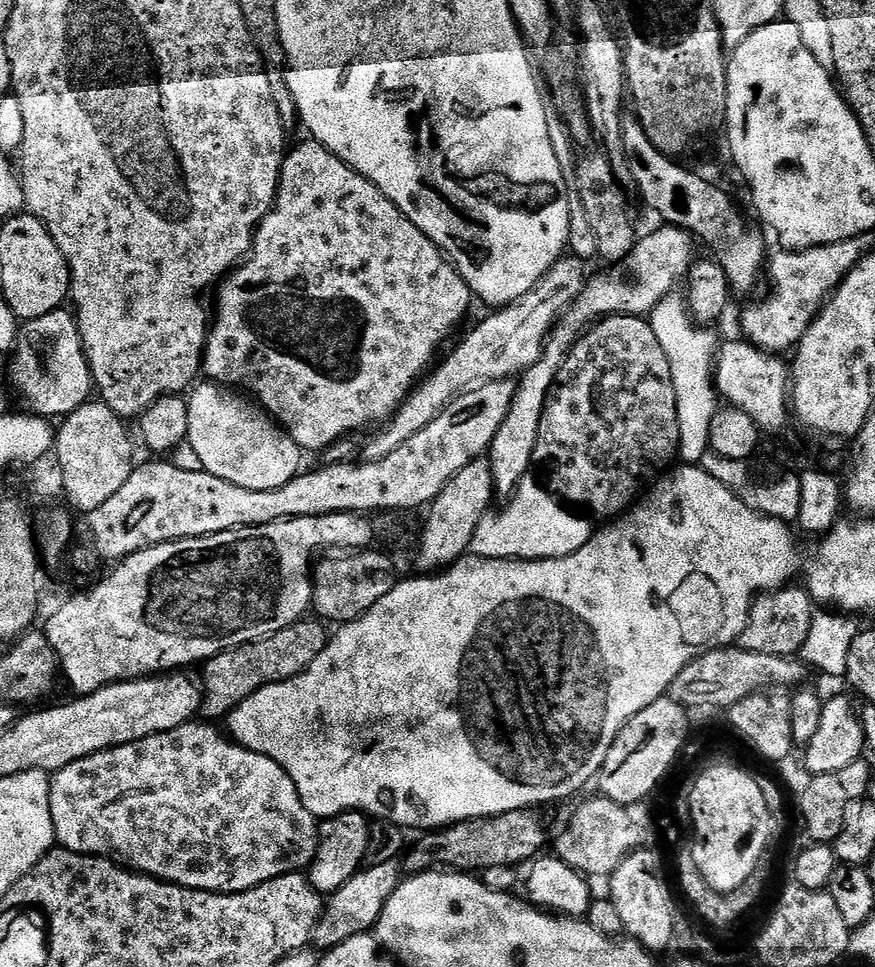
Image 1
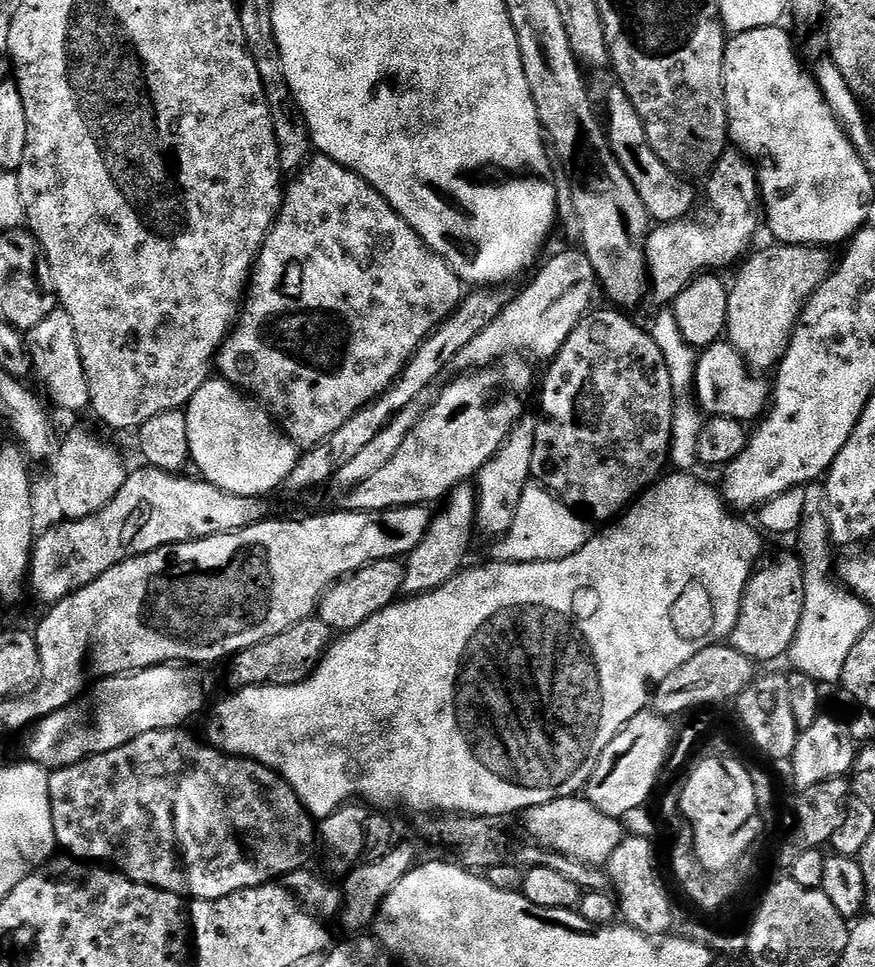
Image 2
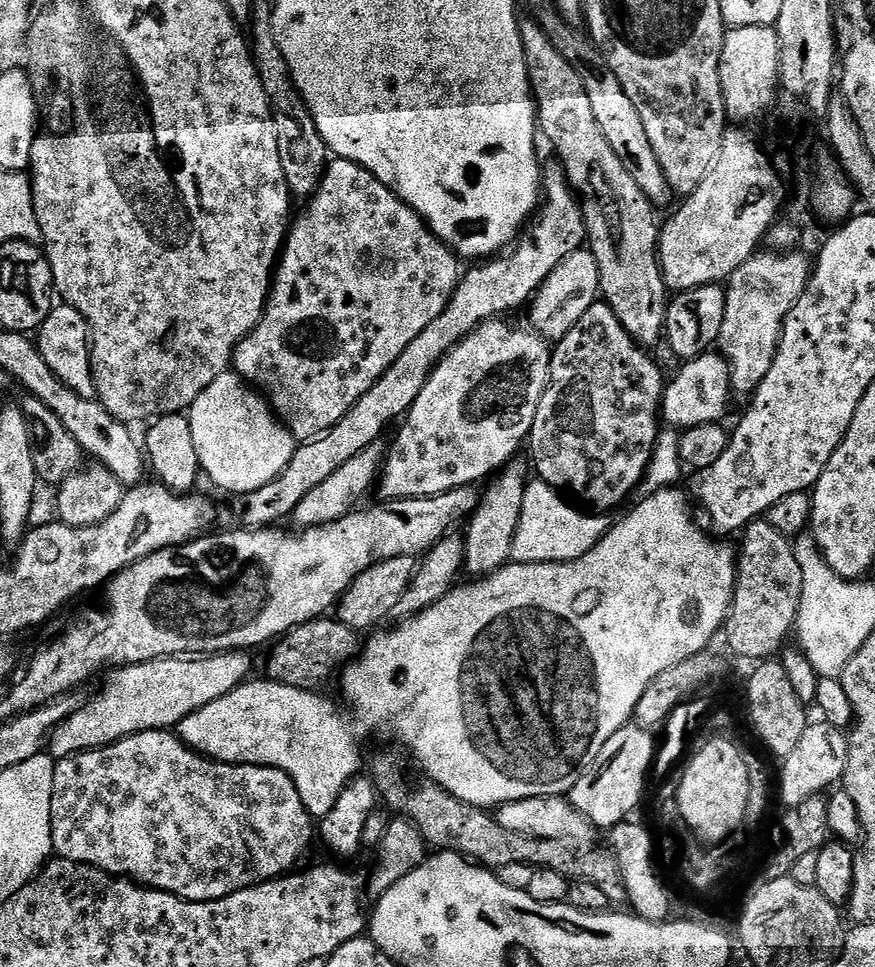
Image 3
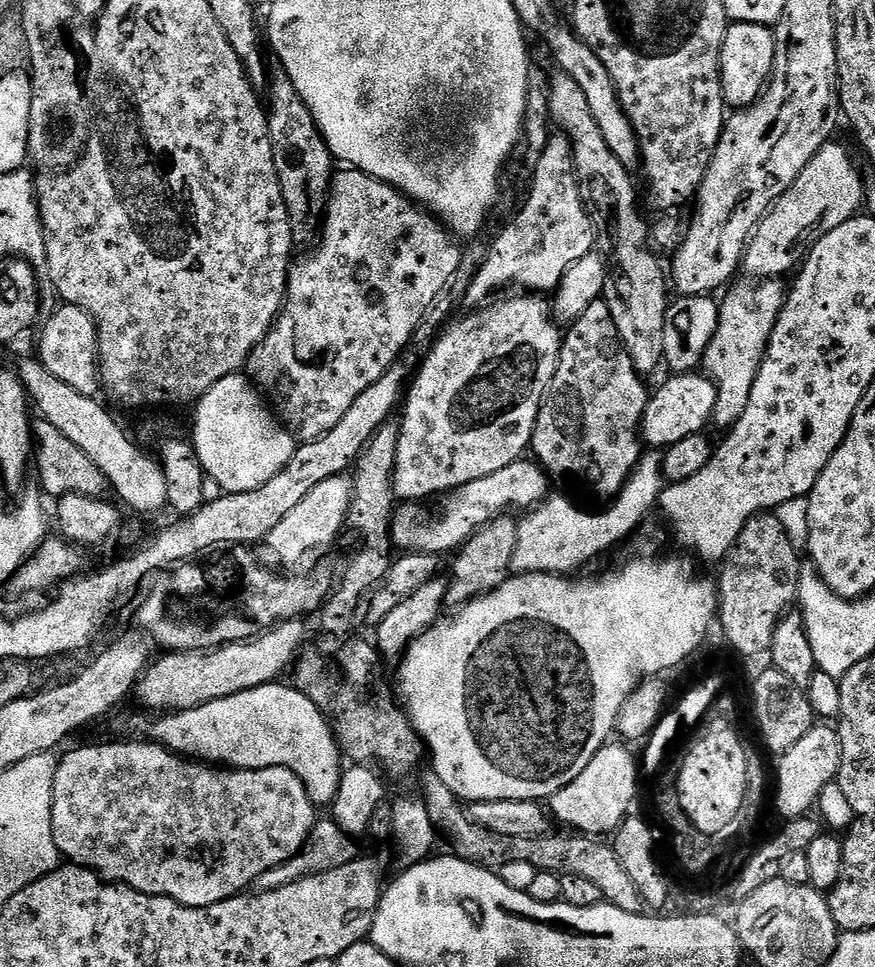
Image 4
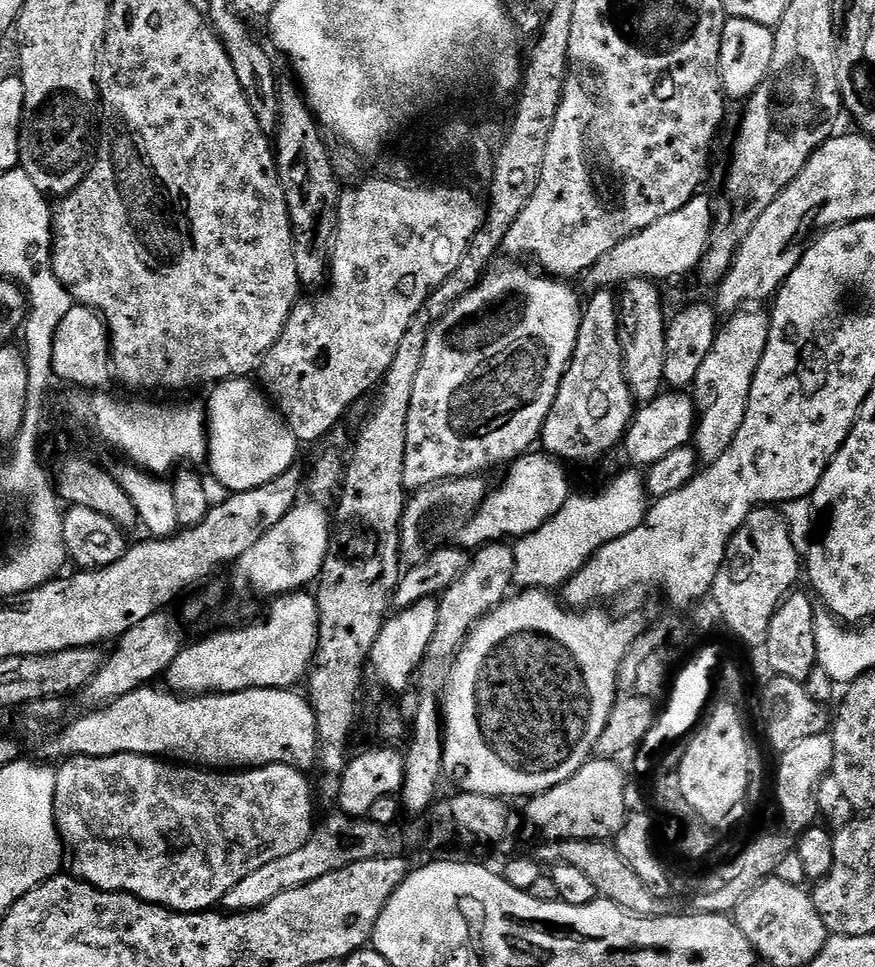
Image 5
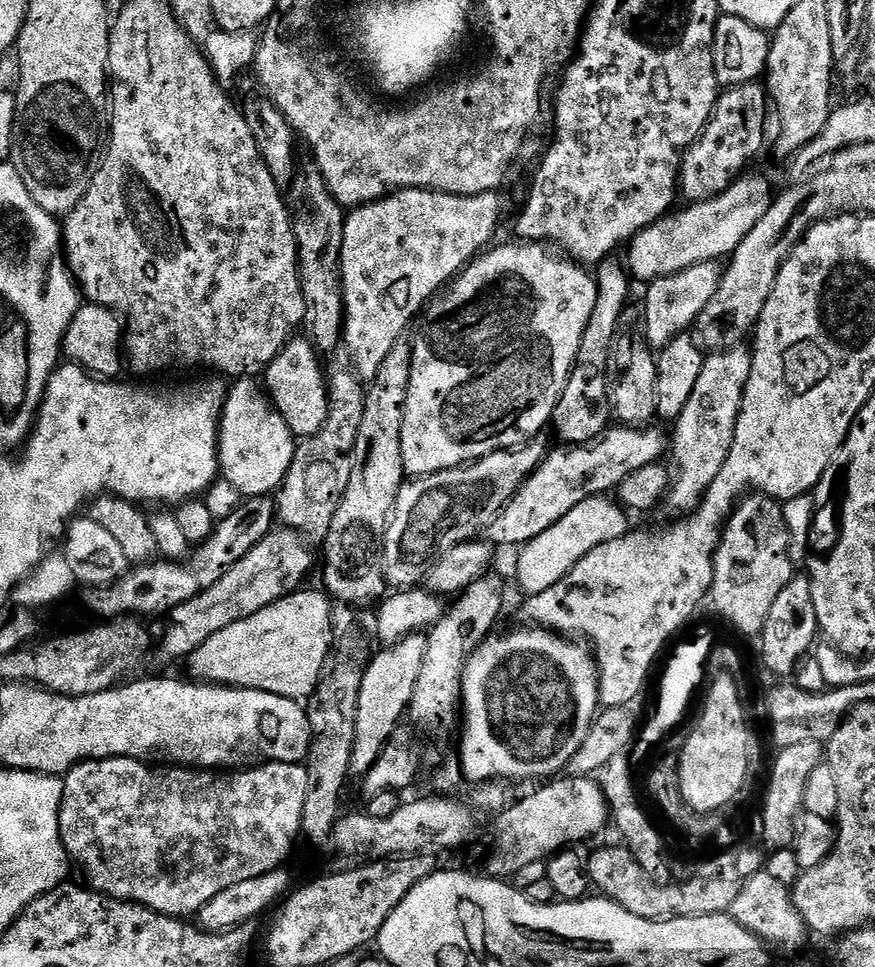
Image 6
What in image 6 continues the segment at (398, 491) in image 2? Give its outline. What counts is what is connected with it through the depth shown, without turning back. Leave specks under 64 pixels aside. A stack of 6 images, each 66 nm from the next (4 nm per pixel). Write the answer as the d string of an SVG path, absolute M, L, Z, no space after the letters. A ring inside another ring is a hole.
M497 243L481 251L479 256L469 260L460 269L455 279L447 285L446 291L437 295L423 309L422 320L425 320L425 324L417 330L412 340L410 390L406 398L402 422L402 466L405 477L415 478L426 474L438 474L438 470L457 468L474 462L486 454L494 454L507 448L518 448L521 444L537 439L541 435L540 431L544 427L547 429L552 423L552 415L558 406L562 390L566 386L572 369L576 367L576 355L580 349L582 334L586 334L586 322L590 322L590 314L594 314L596 281L587 267L577 264L567 255L557 254L547 243L515 243L500 245Z

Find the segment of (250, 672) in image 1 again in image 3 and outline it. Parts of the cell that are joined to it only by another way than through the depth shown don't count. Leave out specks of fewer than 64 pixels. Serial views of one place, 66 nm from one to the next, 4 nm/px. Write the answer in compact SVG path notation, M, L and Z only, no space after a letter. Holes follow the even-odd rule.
M321 618L293 628L291 632L279 637L271 648L267 676L271 683L319 693L323 689L320 687L330 683L335 676L337 679L341 669L361 651L362 640L353 628L346 626L340 619Z

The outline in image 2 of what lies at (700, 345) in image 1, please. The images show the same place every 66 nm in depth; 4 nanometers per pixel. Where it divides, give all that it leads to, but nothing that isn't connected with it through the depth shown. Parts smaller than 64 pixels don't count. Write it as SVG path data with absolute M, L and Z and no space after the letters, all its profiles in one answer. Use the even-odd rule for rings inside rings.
M664 310L661 312L664 313L653 324L650 324L650 331L666 358L666 366L670 370L670 378L672 379L672 394L679 401L672 419L672 455L670 464L673 469L691 473L695 469L692 467L697 467L698 464L698 434L705 426L705 421L700 420L700 416L702 417L701 409L691 399L689 399L690 401L684 400L687 396L690 396L694 388L698 352L697 349L689 346L682 338L682 330L678 330L678 322L674 318L672 311Z

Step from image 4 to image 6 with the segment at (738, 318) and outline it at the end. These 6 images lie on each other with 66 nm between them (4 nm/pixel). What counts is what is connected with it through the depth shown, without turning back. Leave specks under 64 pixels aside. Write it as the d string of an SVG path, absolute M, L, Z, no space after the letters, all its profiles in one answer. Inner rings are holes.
M737 346L725 348L723 352L712 352L705 359L702 374L698 374L698 383L690 394L690 402L686 402L686 410L674 422L676 429L670 432L670 456L676 459L672 487L666 495L666 504L676 511L676 514L687 514L695 510L700 500L706 494L710 482L718 478L718 470L726 466L726 458L730 458L730 446L734 446L734 430L738 426L738 414L742 406L742 398L746 390L746 382L750 378L752 354L747 347Z

